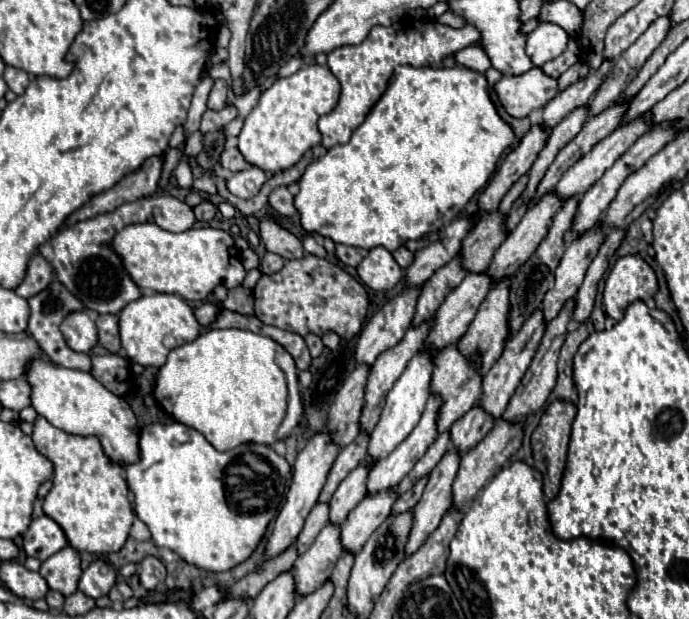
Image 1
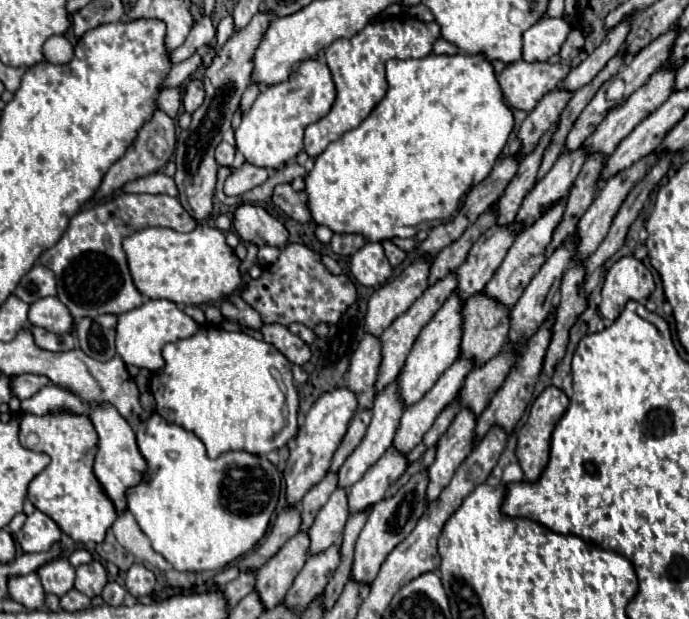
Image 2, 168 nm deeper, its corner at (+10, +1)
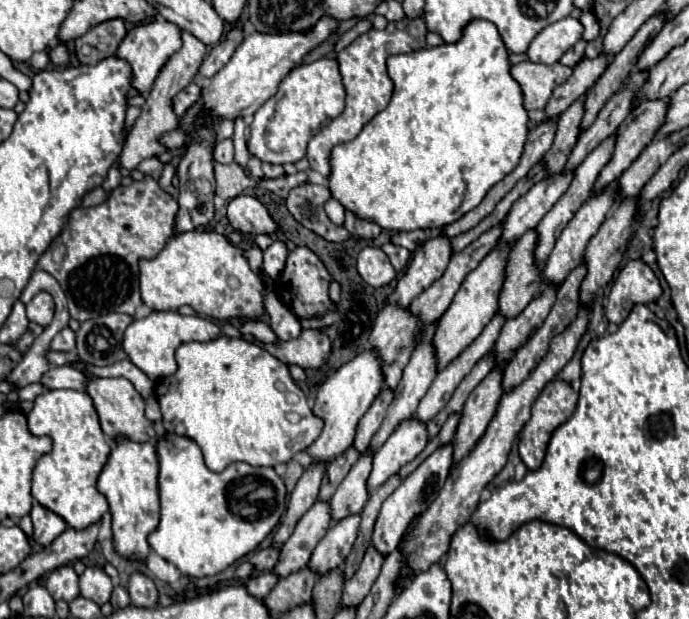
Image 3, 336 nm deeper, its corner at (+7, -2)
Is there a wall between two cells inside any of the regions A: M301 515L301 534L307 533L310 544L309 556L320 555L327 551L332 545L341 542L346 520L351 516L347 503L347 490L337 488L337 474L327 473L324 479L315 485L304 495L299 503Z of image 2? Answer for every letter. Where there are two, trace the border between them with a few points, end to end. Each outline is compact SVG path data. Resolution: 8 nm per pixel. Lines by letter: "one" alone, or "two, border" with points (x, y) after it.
A: two, border (336, 487), (315, 514), (307, 532)

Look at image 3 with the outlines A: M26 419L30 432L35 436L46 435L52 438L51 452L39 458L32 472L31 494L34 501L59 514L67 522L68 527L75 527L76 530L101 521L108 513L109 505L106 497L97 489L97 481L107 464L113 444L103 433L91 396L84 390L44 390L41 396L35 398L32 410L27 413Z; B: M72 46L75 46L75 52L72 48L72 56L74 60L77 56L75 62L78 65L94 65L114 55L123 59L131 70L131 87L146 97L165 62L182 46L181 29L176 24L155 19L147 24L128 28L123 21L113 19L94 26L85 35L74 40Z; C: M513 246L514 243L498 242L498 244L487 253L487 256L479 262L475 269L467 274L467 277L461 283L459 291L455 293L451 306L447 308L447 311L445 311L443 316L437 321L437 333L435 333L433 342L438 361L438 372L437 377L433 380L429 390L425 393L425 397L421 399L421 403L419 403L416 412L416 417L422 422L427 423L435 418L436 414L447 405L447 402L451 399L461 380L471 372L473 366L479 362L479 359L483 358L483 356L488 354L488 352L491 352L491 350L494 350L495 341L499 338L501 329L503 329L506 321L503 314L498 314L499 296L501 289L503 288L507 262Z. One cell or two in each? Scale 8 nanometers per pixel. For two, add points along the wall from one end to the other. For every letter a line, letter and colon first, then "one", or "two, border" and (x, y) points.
A: one
B: two, border (129, 28), (117, 46), (116, 54)
C: two, border (497, 312), (454, 358), (438, 370)

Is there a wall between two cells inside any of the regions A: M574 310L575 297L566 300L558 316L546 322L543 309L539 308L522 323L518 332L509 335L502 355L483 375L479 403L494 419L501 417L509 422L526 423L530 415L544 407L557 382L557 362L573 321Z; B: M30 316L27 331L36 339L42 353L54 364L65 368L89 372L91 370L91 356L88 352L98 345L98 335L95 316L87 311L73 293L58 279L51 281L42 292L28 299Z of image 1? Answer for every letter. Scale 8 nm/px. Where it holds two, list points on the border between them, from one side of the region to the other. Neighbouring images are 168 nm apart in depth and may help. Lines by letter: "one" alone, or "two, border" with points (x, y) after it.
A: two, border (547, 322), (537, 350), (521, 377), (517, 388), (511, 395), (501, 417)
B: two, border (84, 309), (71, 311), (60, 322), (59, 331), (70, 347), (76, 351), (87, 353)

